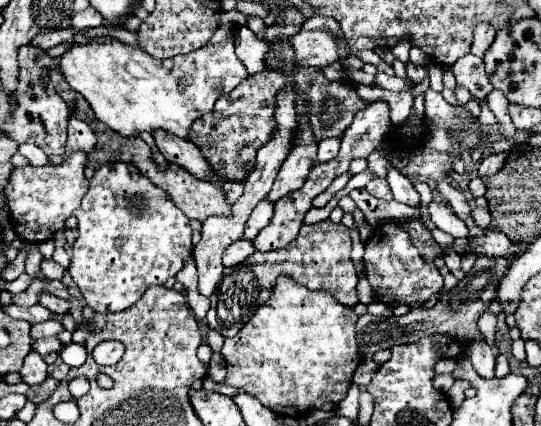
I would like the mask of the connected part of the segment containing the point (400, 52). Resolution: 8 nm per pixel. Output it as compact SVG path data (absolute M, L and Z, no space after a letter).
M401 41L399 45L395 45L395 47L391 49L391 53L393 53L393 57L399 59L401 63L407 63L407 61L409 61L409 49L411 49L409 41Z

